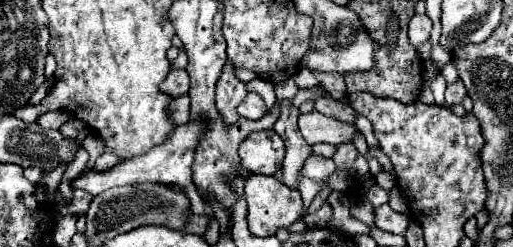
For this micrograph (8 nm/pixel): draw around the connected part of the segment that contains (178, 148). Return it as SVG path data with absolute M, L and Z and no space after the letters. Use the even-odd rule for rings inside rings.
M203 118L201 120L189 120L189 124L177 126L165 142L161 142L159 146L153 146L149 152L145 152L141 156L135 156L131 160L121 160L117 166L113 166L111 170L105 170L105 172L89 170L85 176L73 180L73 188L81 188L81 190L85 190L85 192L95 196L95 194L101 194L103 190L113 188L113 186L143 184L143 182L179 184L179 186L183 186L187 190L187 196L191 200L193 212L203 214L203 210L211 210L211 208L201 200L199 192L195 190L195 184L191 182L191 166L193 166L193 160L195 160L197 144L203 138L203 130L207 130L207 122L203 122Z

